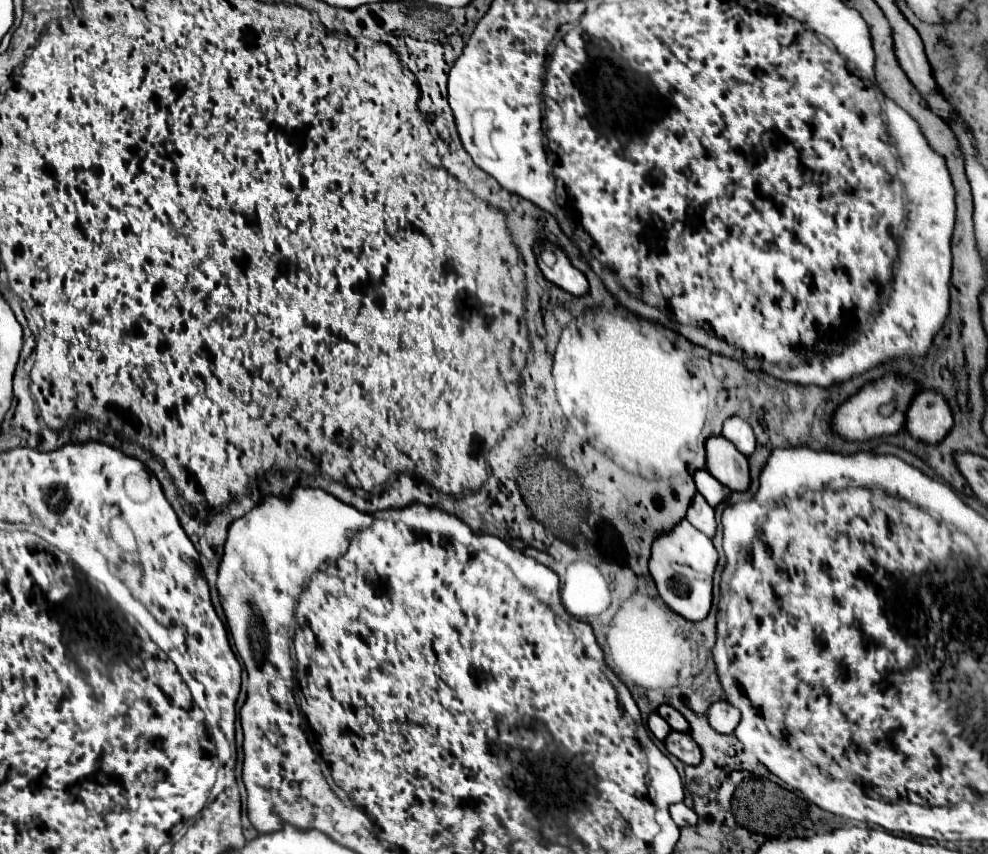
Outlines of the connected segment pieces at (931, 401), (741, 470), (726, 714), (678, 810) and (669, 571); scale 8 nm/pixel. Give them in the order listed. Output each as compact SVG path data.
M921 390L913 398L905 424L905 430L913 438L927 444L937 444L945 438L951 426L953 414L949 410L949 404L945 402L945 398L941 398L941 394L937 394L937 390Z
M723 436L707 440L707 470L733 492L745 492L749 488L749 462Z
M715 702L709 712L707 712L709 724L721 732L721 734L733 734L733 730L737 728L741 714L735 706L731 706L729 702Z
M683 802L669 806L669 810L671 810L673 822L675 822L679 828L695 826L695 824L697 824L697 814L695 814L695 810L693 810L693 808L687 808Z
M683 520L669 534L665 534L653 544L649 570L665 604L679 616L691 622L699 622L699 620L705 620L711 610L713 572L717 562L719 562L719 554L711 538L707 538L703 532L699 532L695 526Z

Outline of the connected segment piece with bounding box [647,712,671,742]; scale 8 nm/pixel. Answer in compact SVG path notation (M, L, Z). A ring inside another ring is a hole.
M653 712L651 716L649 716L649 730L661 740L661 742L665 742L665 738L669 736L669 732L671 732L671 726L657 714L657 712Z

